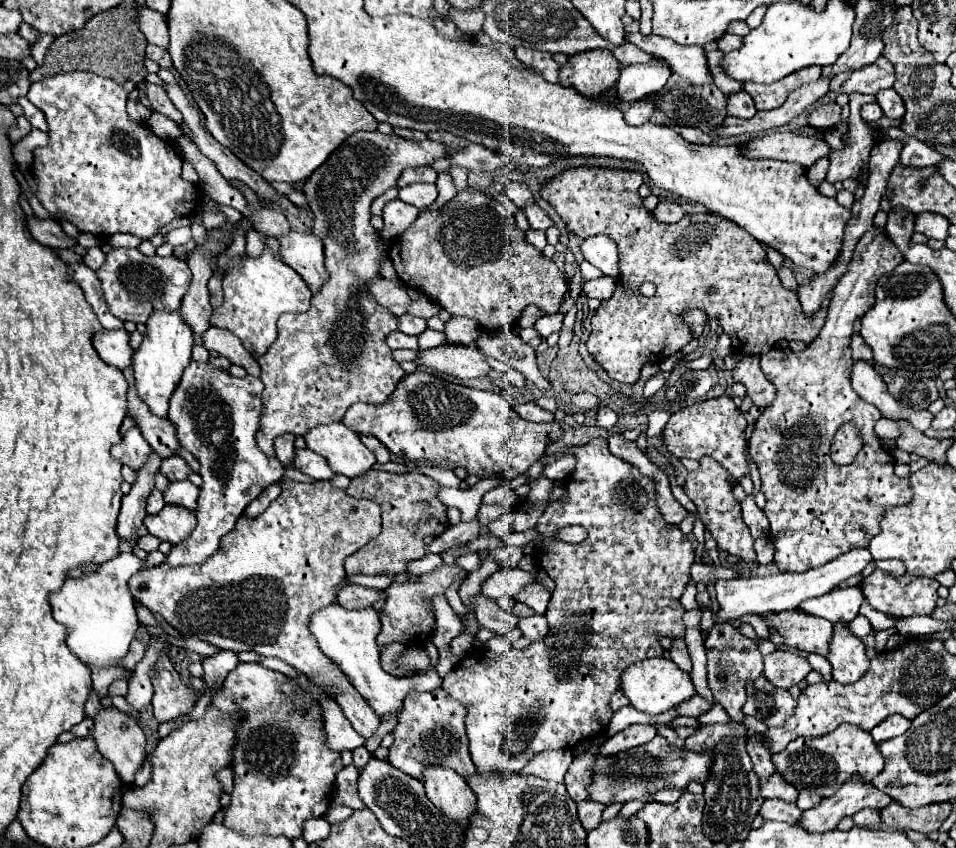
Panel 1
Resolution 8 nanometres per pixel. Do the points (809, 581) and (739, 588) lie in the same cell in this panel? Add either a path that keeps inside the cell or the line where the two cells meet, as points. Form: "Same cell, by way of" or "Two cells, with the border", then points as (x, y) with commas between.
Same cell, by way of (774, 589)

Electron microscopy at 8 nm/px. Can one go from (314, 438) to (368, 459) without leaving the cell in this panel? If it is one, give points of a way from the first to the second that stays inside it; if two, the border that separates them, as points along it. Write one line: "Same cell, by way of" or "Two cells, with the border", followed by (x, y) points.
Same cell, by way of (369, 461)

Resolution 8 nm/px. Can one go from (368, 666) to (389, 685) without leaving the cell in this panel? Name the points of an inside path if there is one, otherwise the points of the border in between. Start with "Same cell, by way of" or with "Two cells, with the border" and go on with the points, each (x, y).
Same cell, by way of (379, 677)

